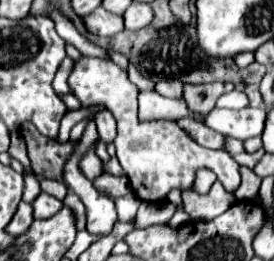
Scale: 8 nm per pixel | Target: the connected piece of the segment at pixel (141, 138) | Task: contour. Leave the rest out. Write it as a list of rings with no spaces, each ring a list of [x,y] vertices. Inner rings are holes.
[[[84,57],[76,61],[74,71],[68,79],[74,95],[80,99],[81,107],[102,103],[112,111],[118,121],[118,135],[114,139],[116,157],[130,179],[130,187],[134,195],[148,203],[164,201],[172,187],[190,189],[194,181],[194,173],[202,167],[214,171],[218,181],[226,187],[226,191],[234,191],[240,185],[238,163],[226,155],[224,151],[206,149],[198,145],[186,131],[182,131],[176,121],[138,121],[138,87],[130,83],[128,75],[112,61],[102,61],[94,57]]]

